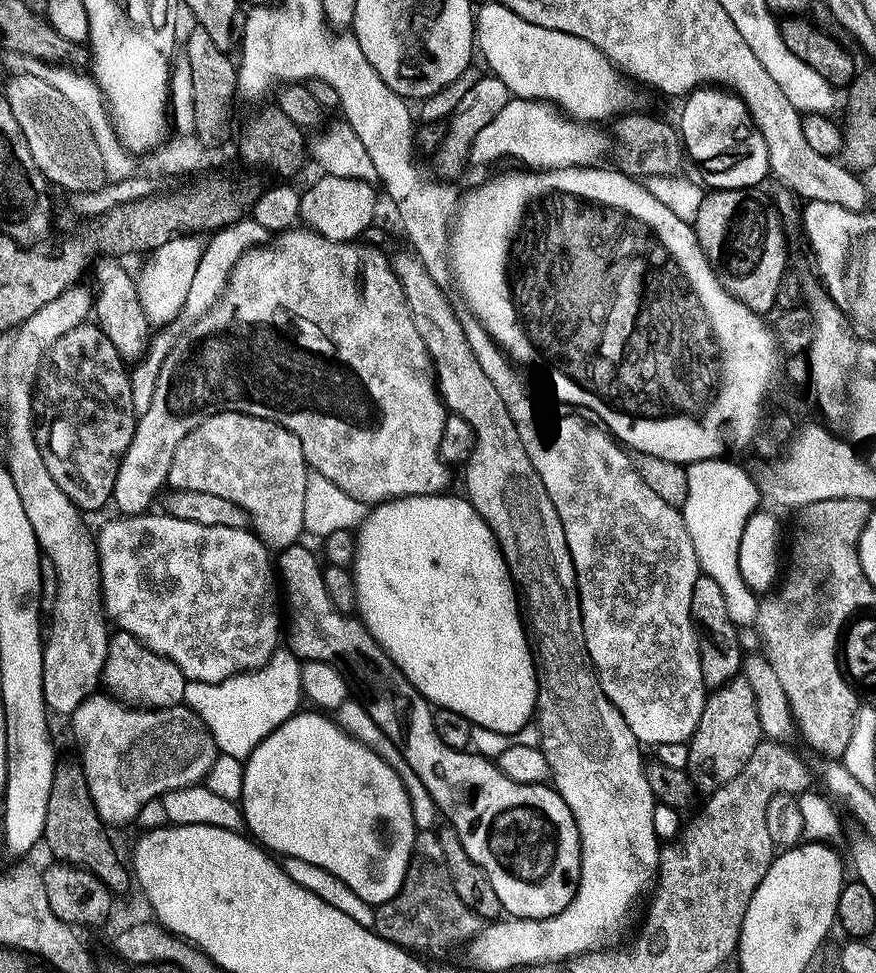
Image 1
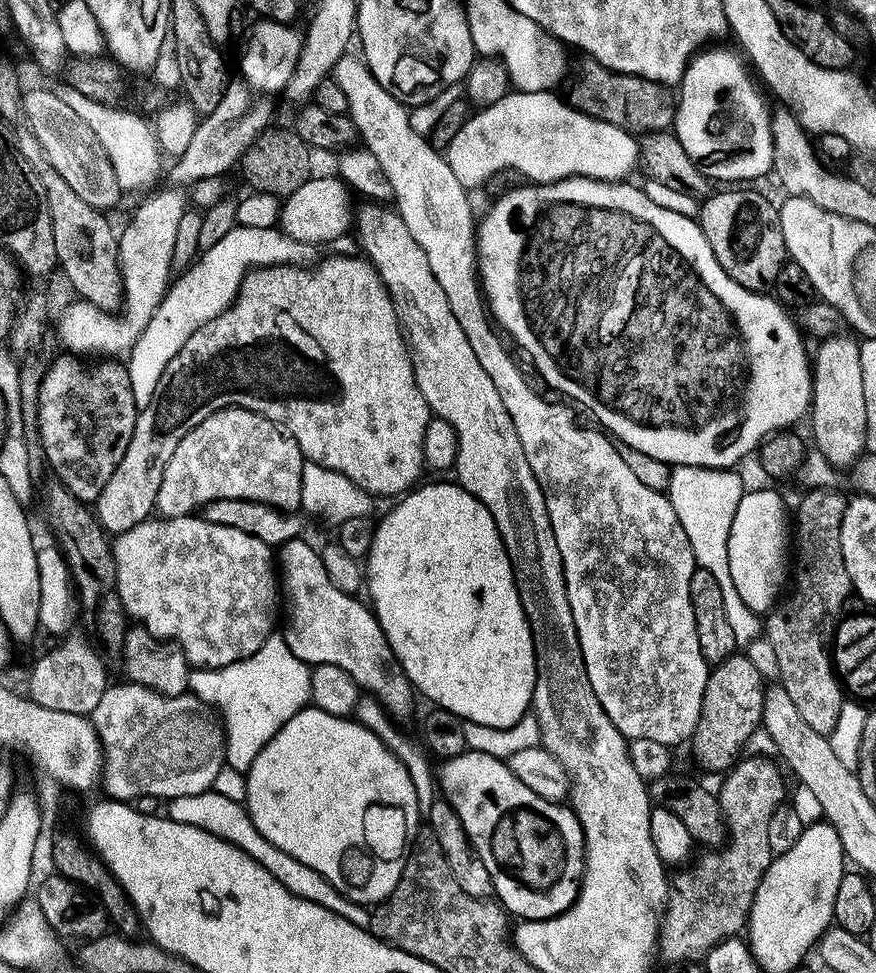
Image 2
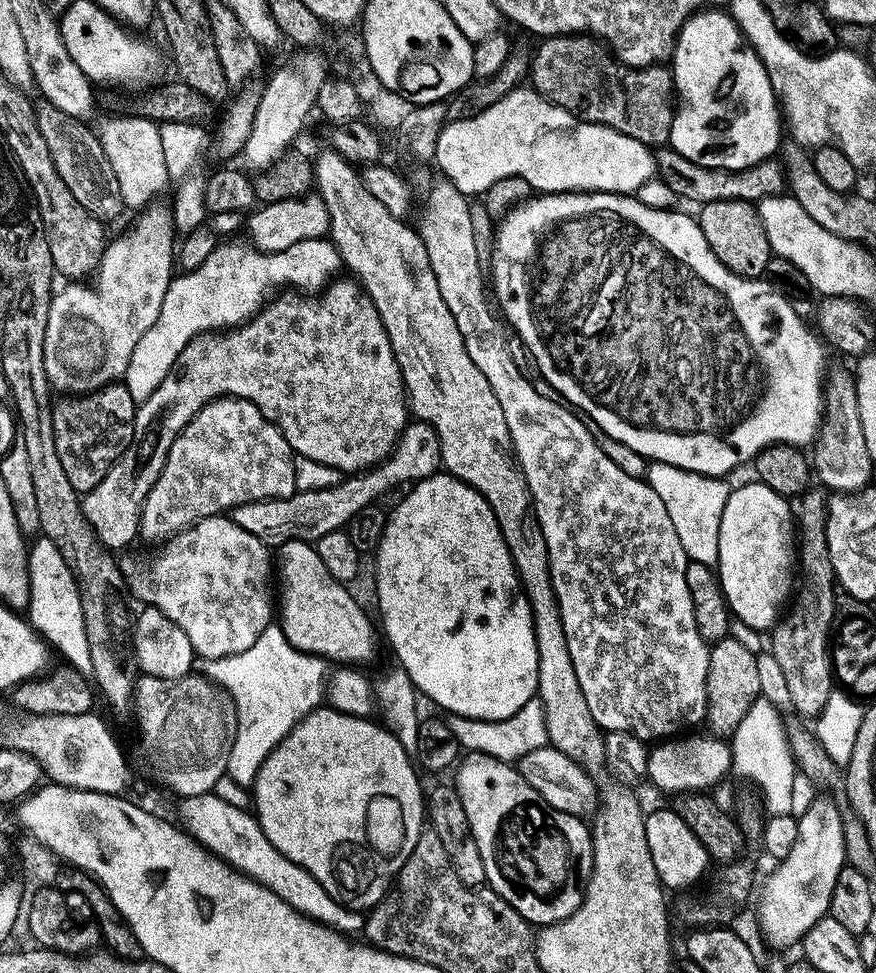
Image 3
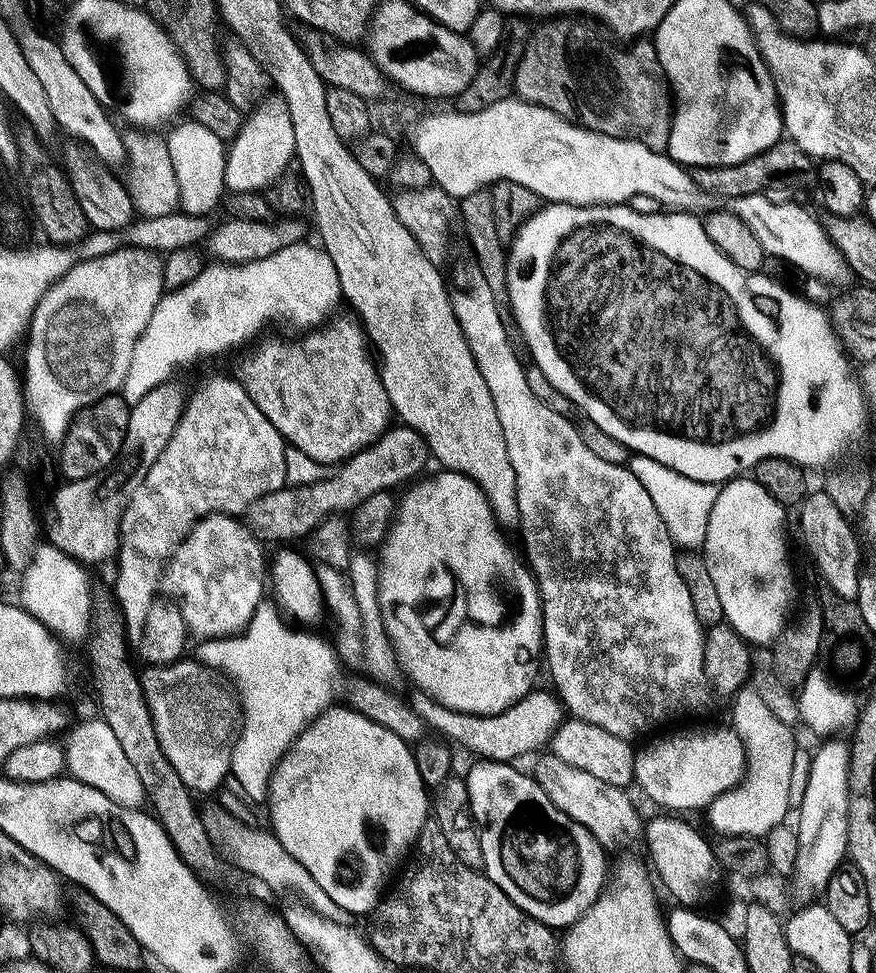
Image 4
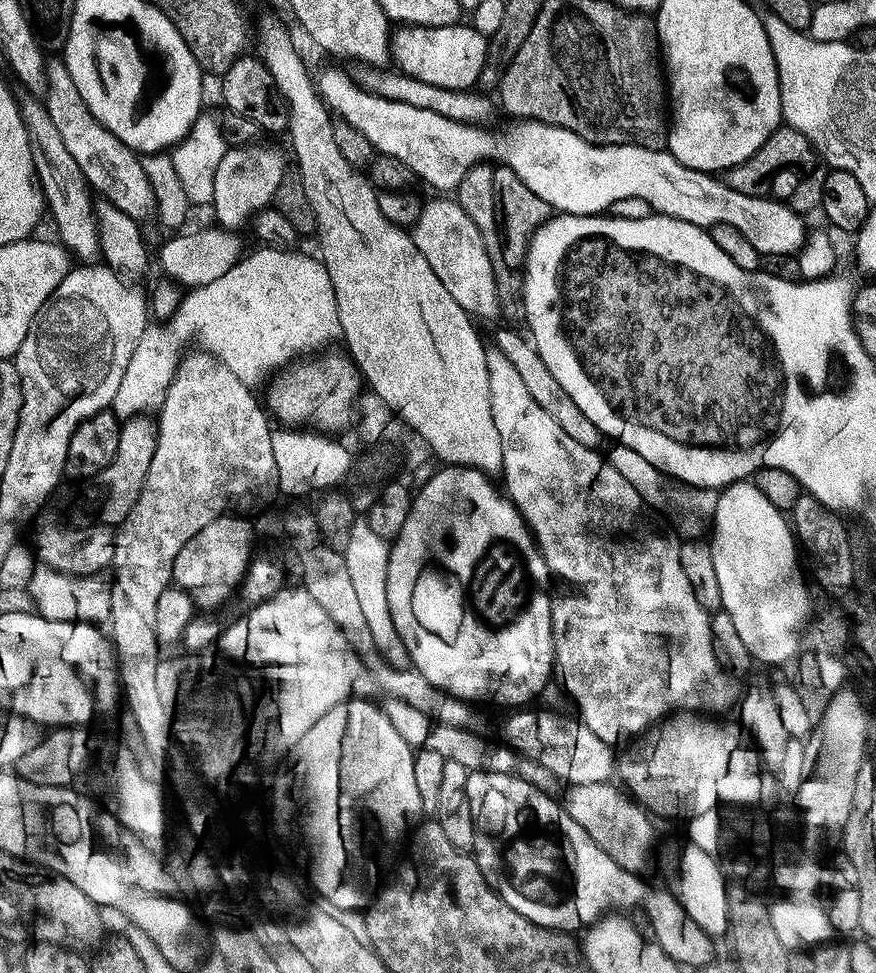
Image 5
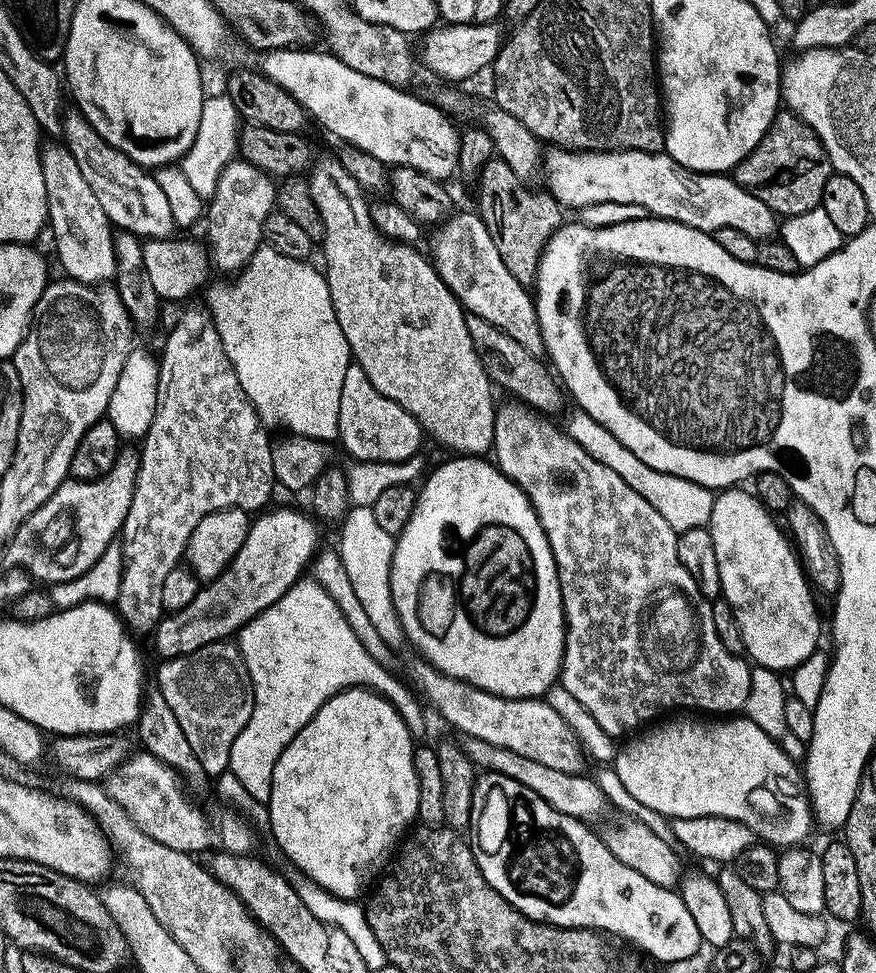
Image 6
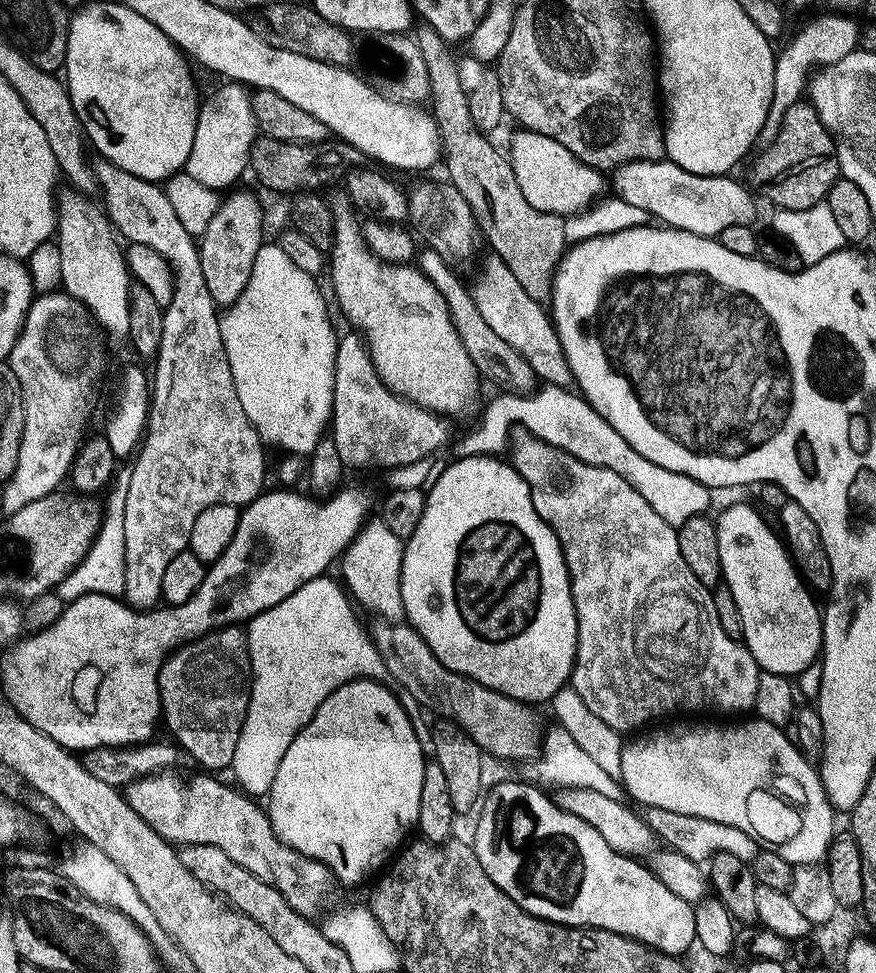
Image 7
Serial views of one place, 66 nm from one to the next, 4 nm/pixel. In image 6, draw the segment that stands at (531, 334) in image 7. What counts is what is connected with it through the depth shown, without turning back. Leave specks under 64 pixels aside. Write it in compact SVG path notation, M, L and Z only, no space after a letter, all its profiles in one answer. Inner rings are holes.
M477 211L459 212L449 217L440 227L433 240L430 258L436 268L439 277L446 283L447 288L454 294L461 304L461 307L469 315L480 317L485 325L494 326L495 331L501 332L510 338L514 338L532 356L541 357L545 353L545 342L542 338L541 324L538 322L536 304L529 289L518 282L510 270L503 265L502 258L499 257L498 249L495 248L494 240L490 237L490 232L486 224L482 222Z

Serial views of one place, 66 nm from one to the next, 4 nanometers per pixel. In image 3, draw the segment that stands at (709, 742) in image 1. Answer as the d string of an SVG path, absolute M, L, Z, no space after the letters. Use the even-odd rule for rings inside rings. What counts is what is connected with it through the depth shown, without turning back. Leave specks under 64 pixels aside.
M731 634L715 641L708 649L708 673L706 674L706 698L708 714L706 728L717 738L731 737L751 703L760 696L757 677L757 653L746 650Z

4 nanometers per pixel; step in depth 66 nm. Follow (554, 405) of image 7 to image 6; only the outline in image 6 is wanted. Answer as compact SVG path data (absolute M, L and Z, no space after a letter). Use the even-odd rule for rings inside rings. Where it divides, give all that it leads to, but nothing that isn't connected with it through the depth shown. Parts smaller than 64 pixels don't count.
M579 410L573 413L568 420L568 428L566 427L567 435L582 446L596 462L601 462L610 470L614 470L631 489L636 490L642 498L646 498L646 502L649 502L650 506L653 506L654 510L670 523L675 532L679 534L686 530L705 527L711 521L716 497L711 489L690 482L688 479L678 478L677 475L654 470L618 442L604 426L594 422L588 414Z

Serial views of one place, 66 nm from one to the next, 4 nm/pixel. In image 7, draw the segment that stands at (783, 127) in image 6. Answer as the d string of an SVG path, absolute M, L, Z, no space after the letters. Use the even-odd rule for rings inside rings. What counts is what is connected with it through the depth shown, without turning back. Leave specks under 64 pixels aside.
M811 102L790 106L778 126L778 134L763 147L748 172L747 183L757 197L765 196L781 209L806 208L817 204L827 197L830 186L841 179L832 135L826 126L822 126Z

